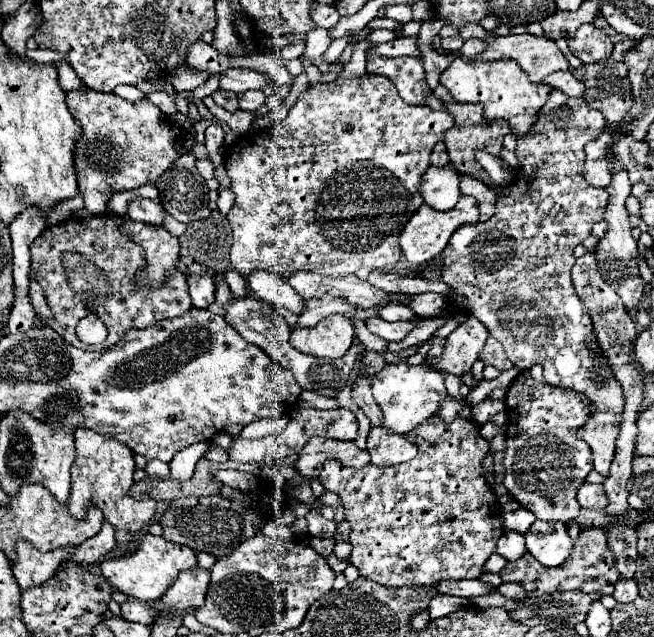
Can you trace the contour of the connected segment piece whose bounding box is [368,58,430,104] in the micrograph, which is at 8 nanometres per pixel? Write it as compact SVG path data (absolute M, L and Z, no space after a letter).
M418 58L382 60L386 62L386 66L368 66L368 72L388 76L396 84L400 96L408 100L408 104L424 104L424 96L430 88L424 80L422 62Z

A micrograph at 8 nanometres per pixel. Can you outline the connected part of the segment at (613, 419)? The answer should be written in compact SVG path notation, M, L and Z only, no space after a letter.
M552 88L546 104L540 108L532 124L532 132L518 138L518 172L524 174L520 174L496 198L496 212L490 220L460 226L452 234L448 248L444 248L444 252L436 260L444 264L442 280L450 288L454 288L456 294L466 296L470 314L476 316L484 326L488 326L488 332L504 346L508 360L516 368L532 368L534 364L540 364L544 368L544 378L548 384L586 396L590 416L588 422L578 428L578 436L592 448L594 470L602 476L608 476L608 468L616 450L624 396L604 350L594 352L586 344L588 336L592 334L592 320L582 300L576 296L570 280L570 270L576 262L572 250L576 248L576 244L582 244L590 236L592 224L604 218L608 202L608 192L590 186L582 176L584 144L594 140L604 124L606 120L602 112L592 110L586 100L564 96L564 92Z

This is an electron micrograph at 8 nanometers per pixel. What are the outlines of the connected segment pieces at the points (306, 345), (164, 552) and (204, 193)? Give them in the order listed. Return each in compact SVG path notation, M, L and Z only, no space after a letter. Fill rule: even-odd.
M332 314L320 320L314 328L294 328L290 344L302 354L318 358L340 358L354 342L352 320L344 314Z
M146 534L134 552L128 552L124 556L100 562L102 576L114 588L122 590L128 596L144 600L144 602L162 598L166 594L166 590L174 584L178 572L192 568L192 566L196 566L196 556L194 556L192 548L168 542L162 536L152 536L152 534Z
M182 154L158 184L164 210L184 224L208 218L212 212L206 180L198 174L194 162L192 154Z

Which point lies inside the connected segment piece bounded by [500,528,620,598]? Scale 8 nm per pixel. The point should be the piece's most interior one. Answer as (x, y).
(591, 567)

